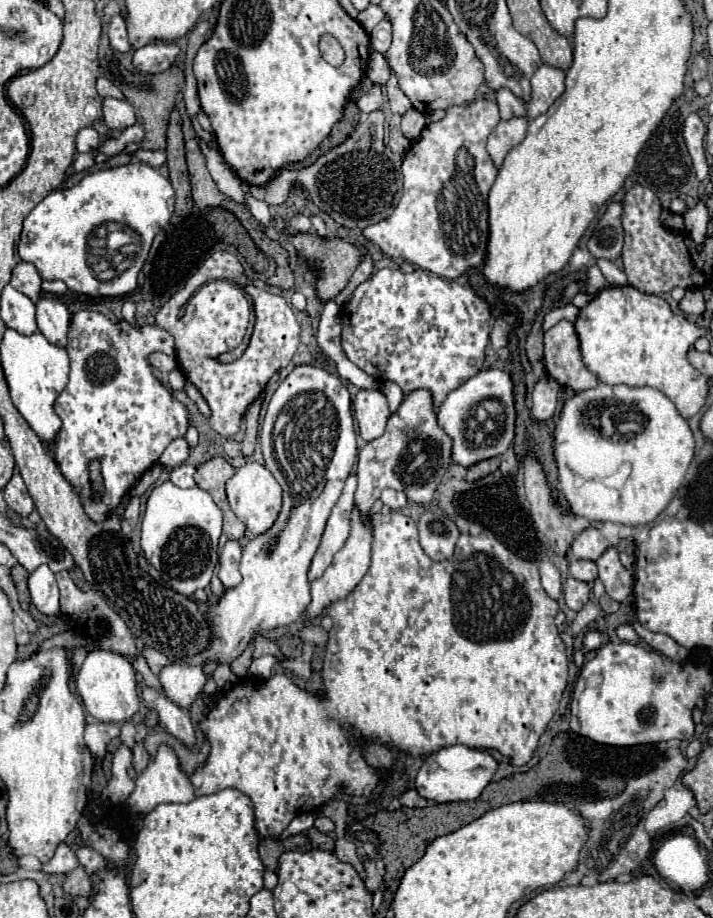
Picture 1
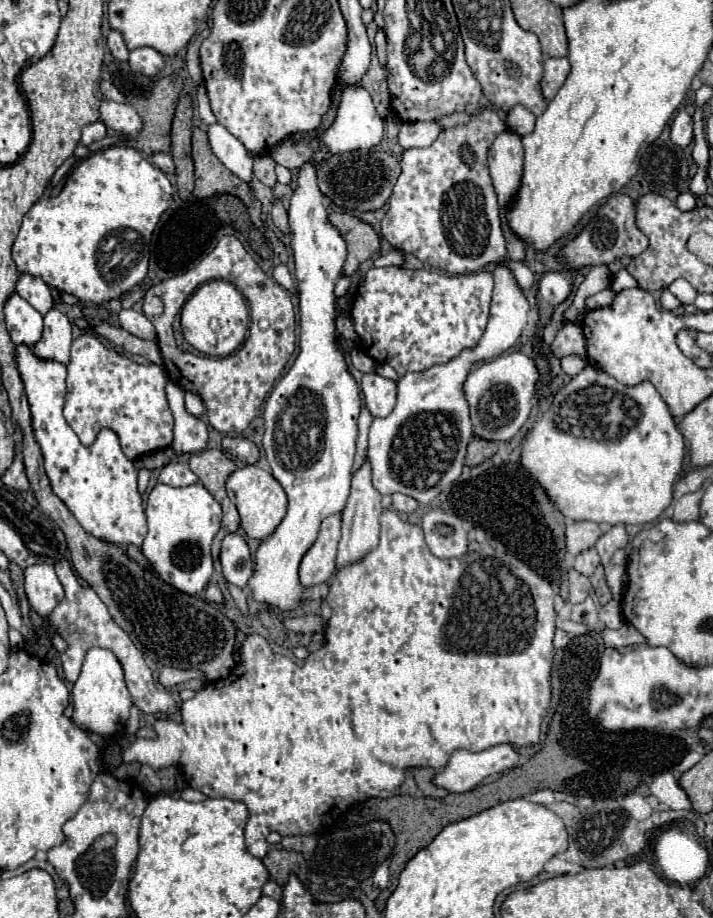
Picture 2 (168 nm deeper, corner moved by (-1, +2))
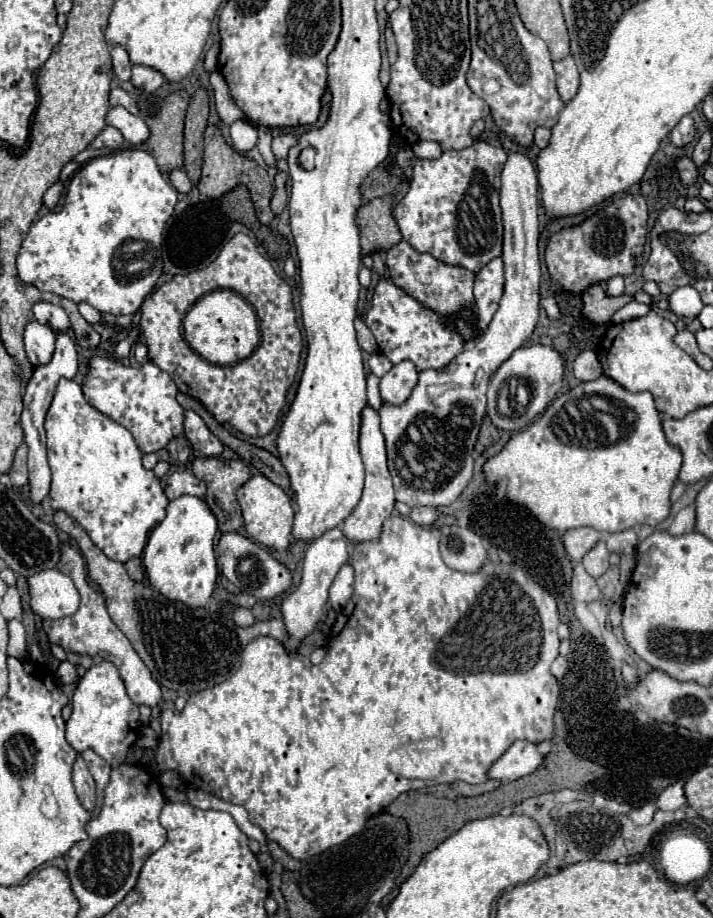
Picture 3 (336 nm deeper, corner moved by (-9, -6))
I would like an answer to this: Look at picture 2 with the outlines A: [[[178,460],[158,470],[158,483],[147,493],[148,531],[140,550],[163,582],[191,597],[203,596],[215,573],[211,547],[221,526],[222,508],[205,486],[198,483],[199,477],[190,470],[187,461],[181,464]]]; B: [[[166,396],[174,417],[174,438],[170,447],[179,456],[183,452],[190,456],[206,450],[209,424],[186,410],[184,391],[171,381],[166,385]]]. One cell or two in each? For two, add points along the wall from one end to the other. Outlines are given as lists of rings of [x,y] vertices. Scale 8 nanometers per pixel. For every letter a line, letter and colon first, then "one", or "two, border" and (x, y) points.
A: two, border (158, 483), (161, 482), (174, 486), (197, 483)
B: one

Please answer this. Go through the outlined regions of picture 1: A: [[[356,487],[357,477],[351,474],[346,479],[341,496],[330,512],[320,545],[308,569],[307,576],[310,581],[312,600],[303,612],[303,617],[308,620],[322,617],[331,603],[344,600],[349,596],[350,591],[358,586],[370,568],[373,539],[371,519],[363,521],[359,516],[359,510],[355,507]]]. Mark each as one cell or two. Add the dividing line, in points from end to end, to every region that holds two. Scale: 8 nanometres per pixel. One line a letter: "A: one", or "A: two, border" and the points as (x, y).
A: two, border (354, 506), (350, 514), (349, 535), (333, 555), (331, 562), (323, 572), (310, 581)

